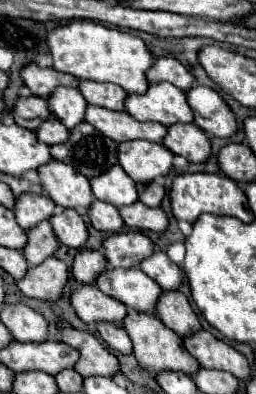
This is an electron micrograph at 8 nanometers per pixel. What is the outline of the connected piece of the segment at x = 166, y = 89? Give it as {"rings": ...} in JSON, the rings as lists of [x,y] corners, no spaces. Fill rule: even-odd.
{"rings":[[[170,82],[150,84],[144,94],[128,94],[124,110],[136,120],[160,122],[164,126],[194,120],[184,92]]]}

